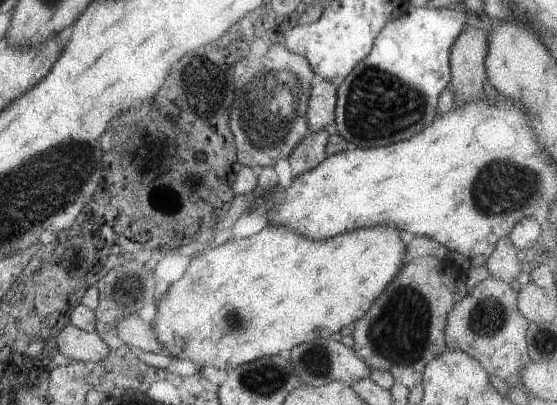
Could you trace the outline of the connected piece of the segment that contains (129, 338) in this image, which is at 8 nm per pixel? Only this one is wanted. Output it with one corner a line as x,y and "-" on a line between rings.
136,313
120,317
116,321
115,331
130,349
134,347
144,352
163,353
162,345
155,339
152,324
140,319

